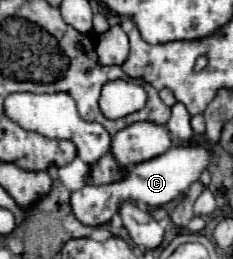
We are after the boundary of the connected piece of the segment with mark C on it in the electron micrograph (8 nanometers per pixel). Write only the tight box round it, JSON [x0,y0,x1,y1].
[71,145,209,227]

